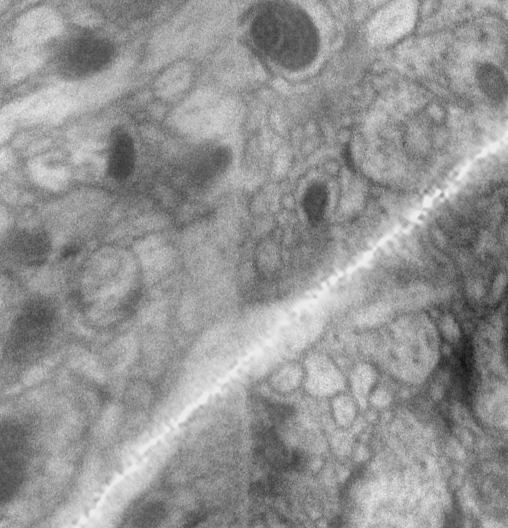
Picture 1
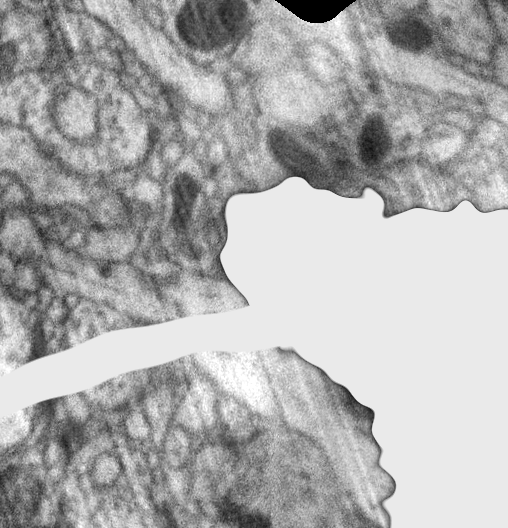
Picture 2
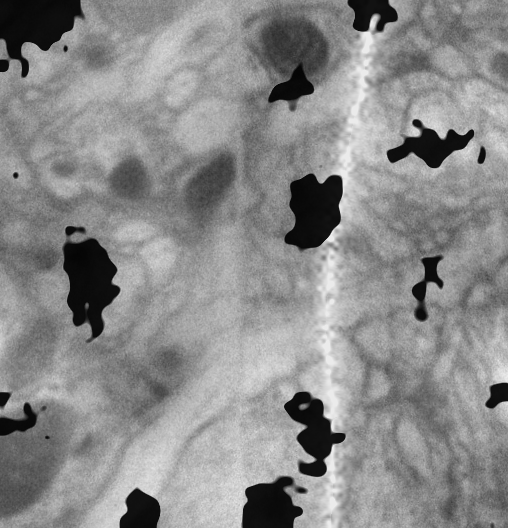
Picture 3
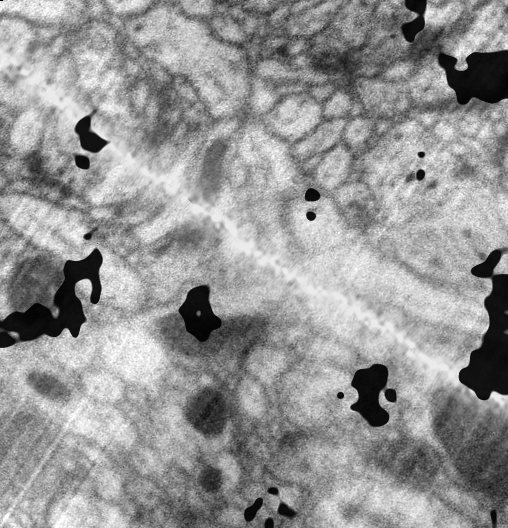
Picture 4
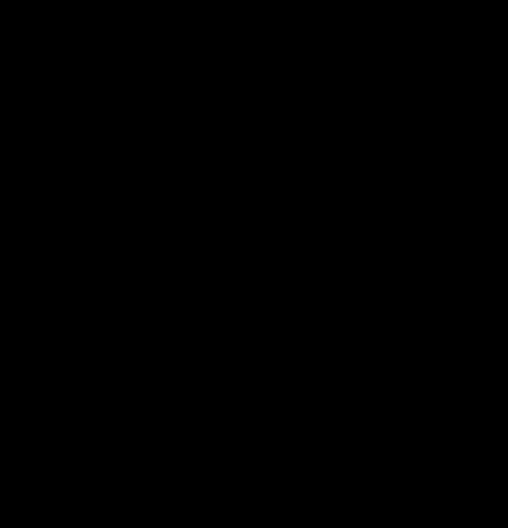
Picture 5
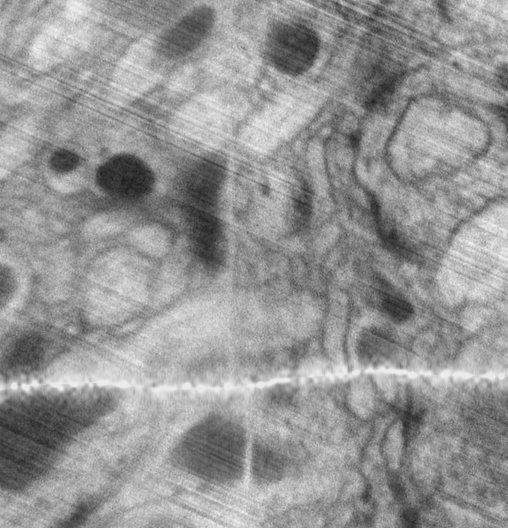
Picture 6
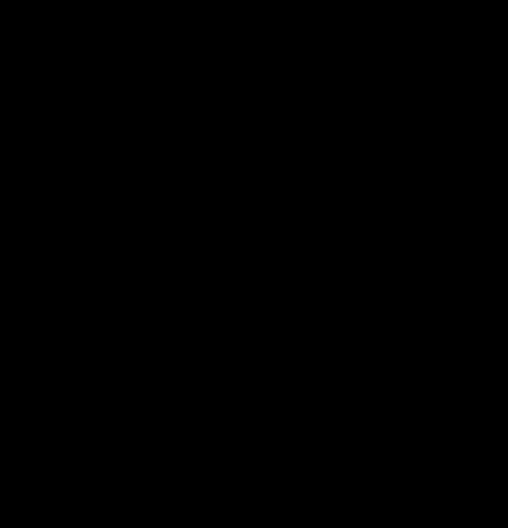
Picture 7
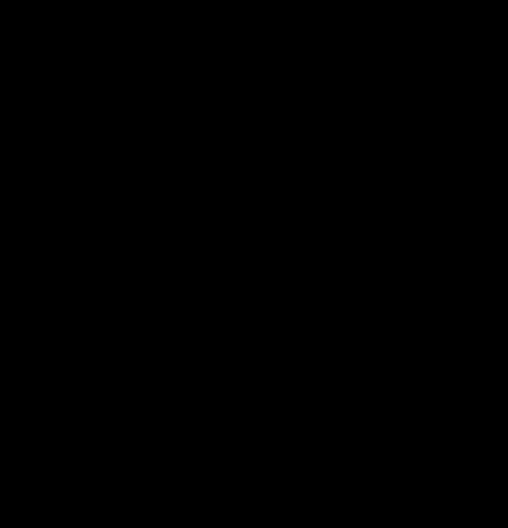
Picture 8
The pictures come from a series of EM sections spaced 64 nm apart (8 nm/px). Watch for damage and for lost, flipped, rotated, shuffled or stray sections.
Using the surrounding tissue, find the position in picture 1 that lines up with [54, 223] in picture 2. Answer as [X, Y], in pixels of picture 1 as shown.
[454, 234]

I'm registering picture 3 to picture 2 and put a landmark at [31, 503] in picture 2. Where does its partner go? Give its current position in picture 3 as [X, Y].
[480, 482]

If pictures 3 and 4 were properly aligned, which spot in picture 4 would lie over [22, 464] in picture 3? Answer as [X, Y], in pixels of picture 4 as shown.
[507, 440]

